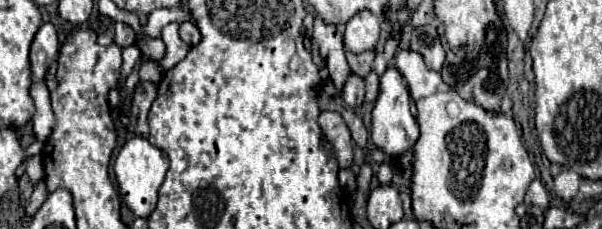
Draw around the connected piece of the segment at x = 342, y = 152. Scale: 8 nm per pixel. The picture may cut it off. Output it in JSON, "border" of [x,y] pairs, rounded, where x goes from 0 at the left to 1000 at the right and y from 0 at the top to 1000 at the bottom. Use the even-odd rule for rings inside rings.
{"border":[[[532,489],[528,541],[535,559],[535,594],[542,620],[551,629],[558,707],[565,734],[581,734],[585,725],[585,603],[581,568],[571,541],[568,507],[561,489]]]}

